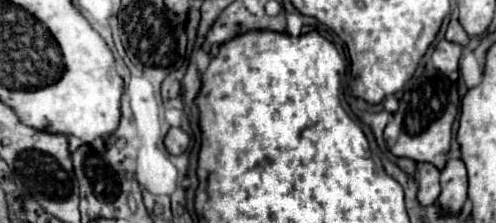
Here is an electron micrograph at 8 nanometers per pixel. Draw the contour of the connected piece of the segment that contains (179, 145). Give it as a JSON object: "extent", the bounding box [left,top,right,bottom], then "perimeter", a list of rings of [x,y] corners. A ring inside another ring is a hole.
{"extent":[163,128,189,156],"perimeter":[[[169,128],[163,144],[165,144],[165,148],[167,148],[169,154],[177,156],[177,154],[183,154],[185,148],[189,146],[189,136],[181,128]]]}

